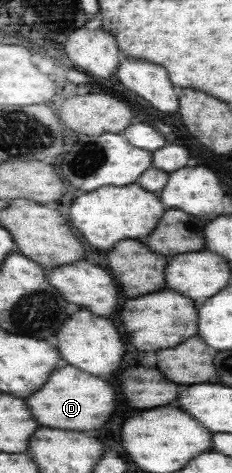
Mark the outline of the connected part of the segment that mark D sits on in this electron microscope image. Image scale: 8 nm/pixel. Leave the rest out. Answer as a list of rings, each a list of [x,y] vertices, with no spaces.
[[[63,367],[55,377],[51,377],[51,385],[47,389],[41,389],[35,393],[35,397],[29,397],[31,409],[35,409],[35,417],[43,421],[45,427],[53,429],[75,429],[75,431],[89,431],[89,429],[101,429],[105,423],[109,423],[115,407],[117,407],[117,389],[91,373],[85,373],[77,367]]]

